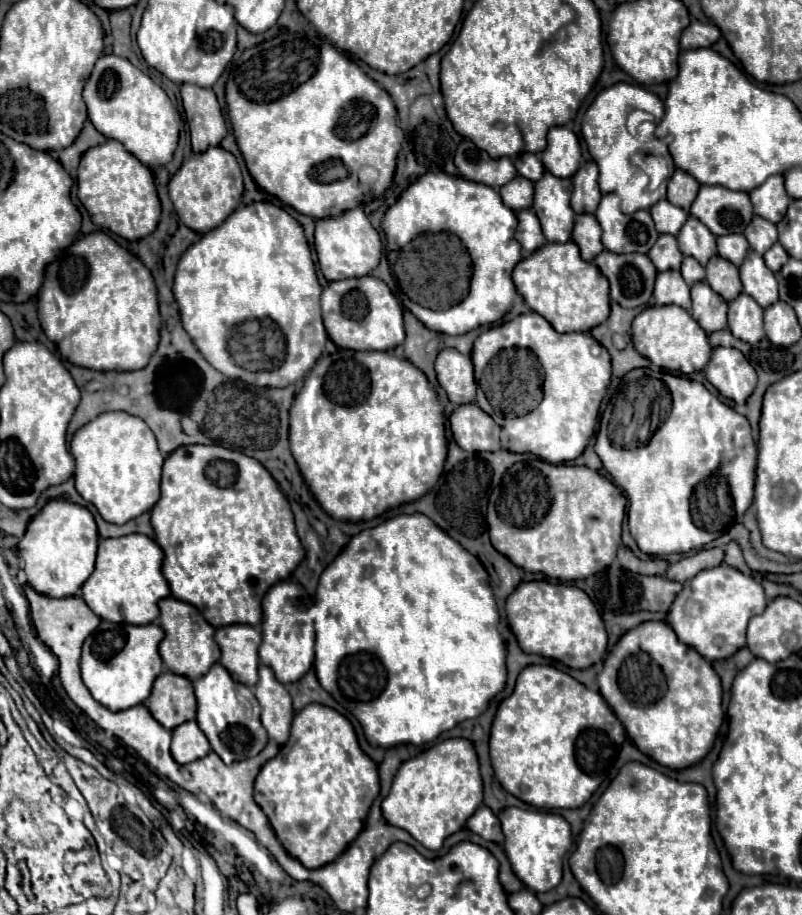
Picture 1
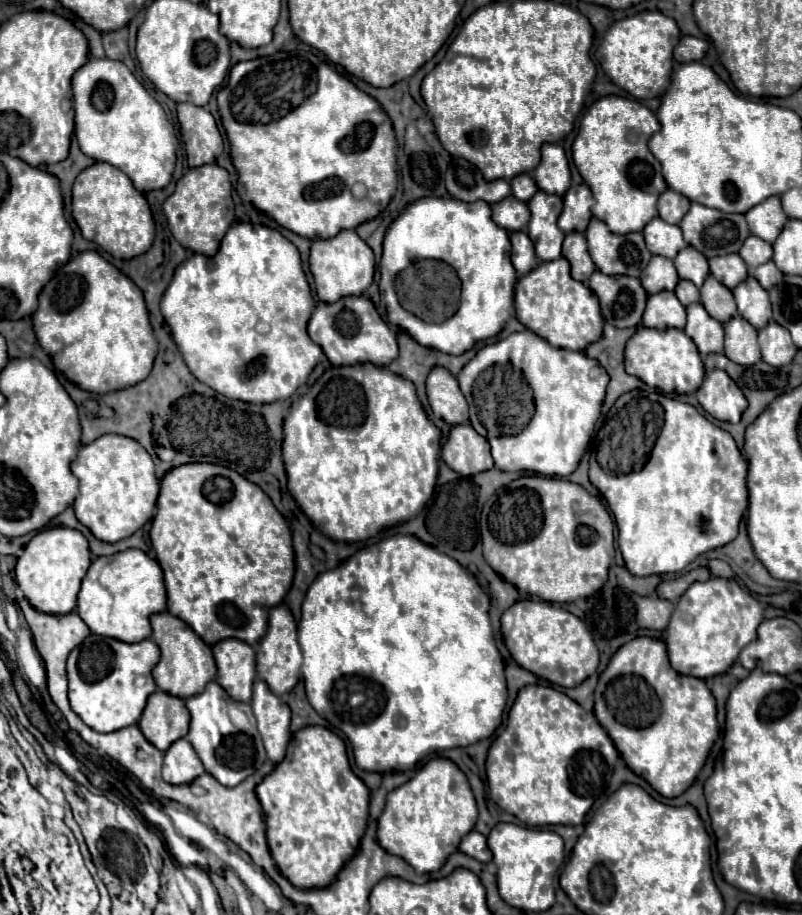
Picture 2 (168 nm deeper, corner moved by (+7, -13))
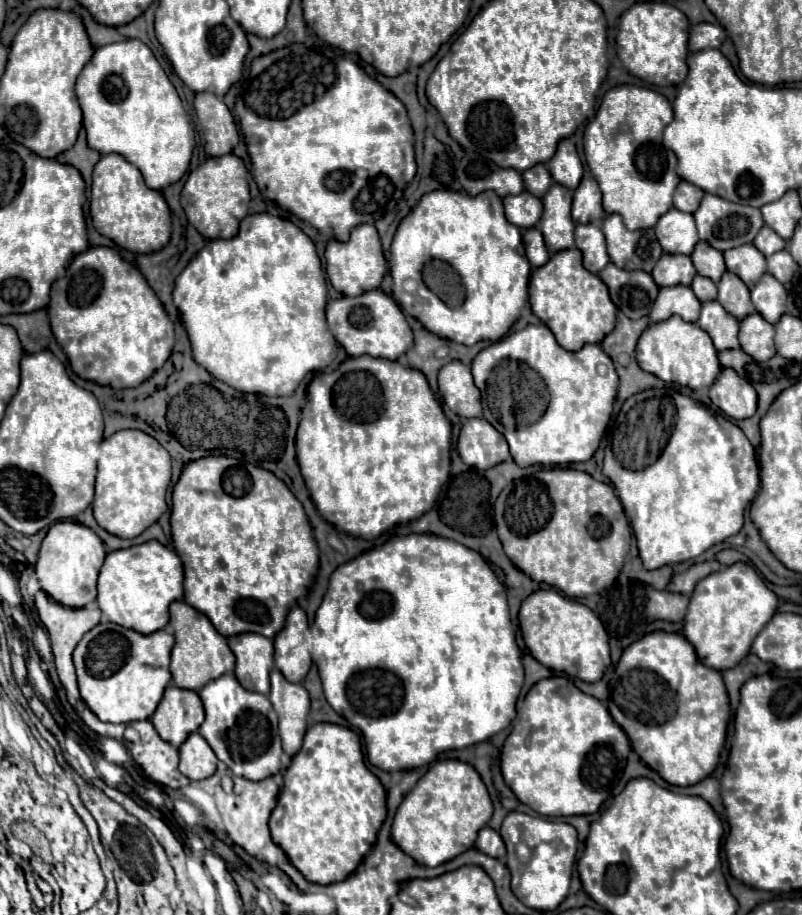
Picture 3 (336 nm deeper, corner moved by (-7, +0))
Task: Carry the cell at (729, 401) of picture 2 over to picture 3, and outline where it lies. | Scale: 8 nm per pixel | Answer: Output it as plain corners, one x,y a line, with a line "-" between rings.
724,368
710,386
710,400
732,420
752,418
756,414
756,390
730,368

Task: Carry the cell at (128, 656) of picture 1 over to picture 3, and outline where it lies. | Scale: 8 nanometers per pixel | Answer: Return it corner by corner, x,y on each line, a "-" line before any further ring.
100,622
84,634
74,650
82,700
102,722
128,724
134,720
148,720
172,680
168,670
172,646
174,636
166,630
140,634
112,622

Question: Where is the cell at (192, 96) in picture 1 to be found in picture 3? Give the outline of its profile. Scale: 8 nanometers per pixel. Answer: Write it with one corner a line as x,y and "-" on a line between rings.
210,92
196,94
194,108
196,108
198,124
204,130
206,154
208,156
230,154
238,146
240,134
234,124
234,118
232,118
230,110
226,108
226,104
222,102
222,98
218,98
216,94
210,94

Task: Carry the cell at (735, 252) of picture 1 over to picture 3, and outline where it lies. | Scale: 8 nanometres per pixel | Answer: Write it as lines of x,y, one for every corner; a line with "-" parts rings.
754,244
726,250
724,260
728,272
736,274
748,288
752,288
760,280
760,274
766,272
766,258
760,250
756,250

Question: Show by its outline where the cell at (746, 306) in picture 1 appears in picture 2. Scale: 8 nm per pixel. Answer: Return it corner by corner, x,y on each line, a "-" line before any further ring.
740,315
732,317
724,325
724,331
726,331
724,353
728,359
732,359
734,363
740,363
744,367
760,361
756,329
750,323
746,323
746,319
742,319

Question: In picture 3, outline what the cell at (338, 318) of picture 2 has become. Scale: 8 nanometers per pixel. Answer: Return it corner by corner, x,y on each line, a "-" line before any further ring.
370,290
356,298
344,296
338,300
330,300
326,306
326,318
334,338
344,346
350,356
368,354
374,358
398,360
414,344
412,328
408,326
402,310
382,290

